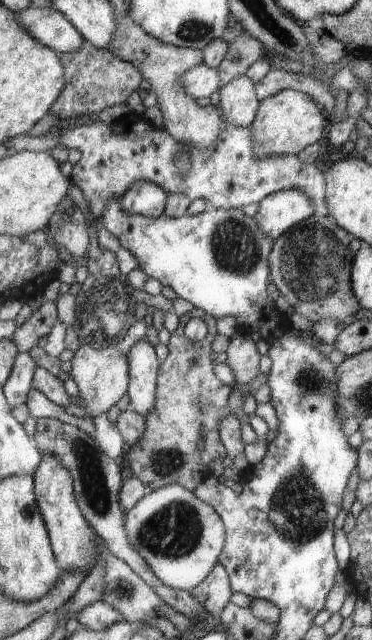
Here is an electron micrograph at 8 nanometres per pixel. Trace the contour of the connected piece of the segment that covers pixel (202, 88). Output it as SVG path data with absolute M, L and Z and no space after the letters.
M203 64L184 72L178 78L178 83L195 100L201 97L209 97L221 88L219 73L216 69Z

